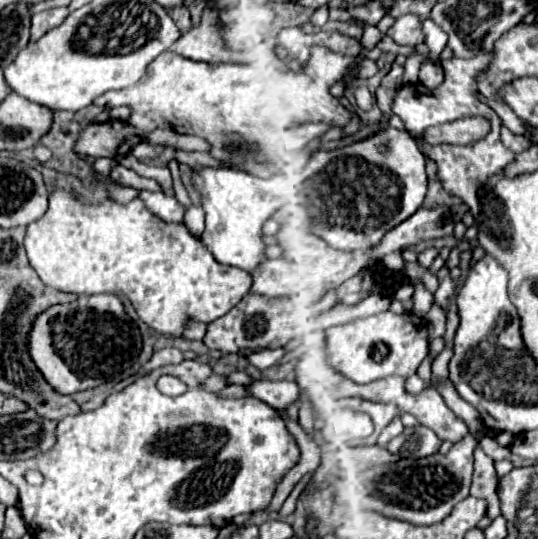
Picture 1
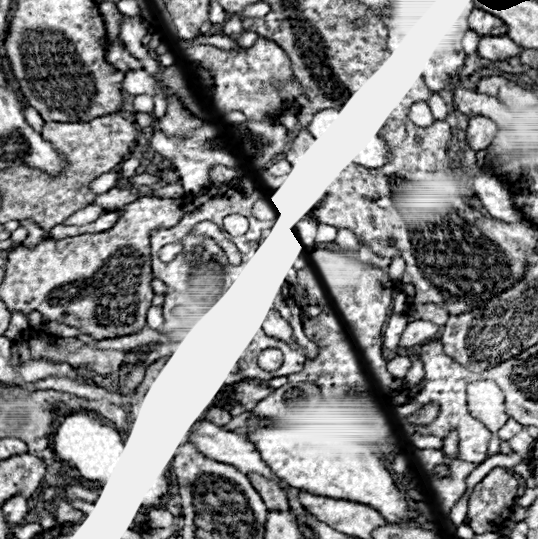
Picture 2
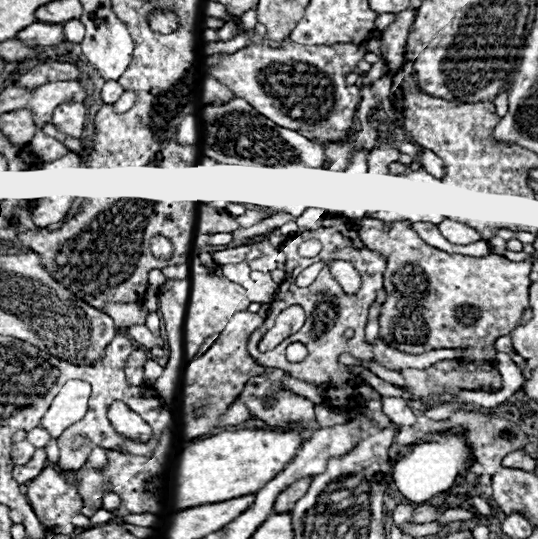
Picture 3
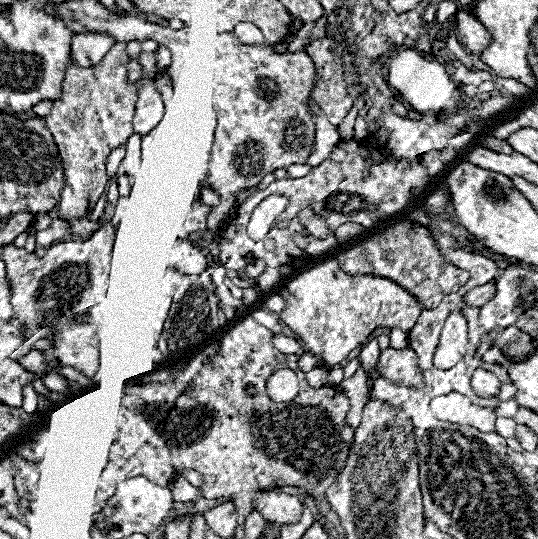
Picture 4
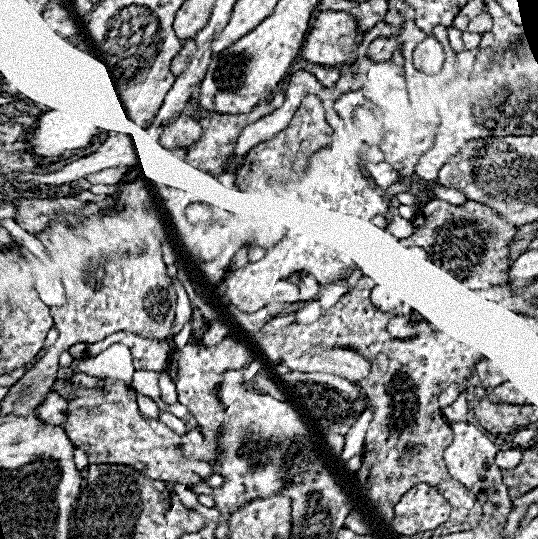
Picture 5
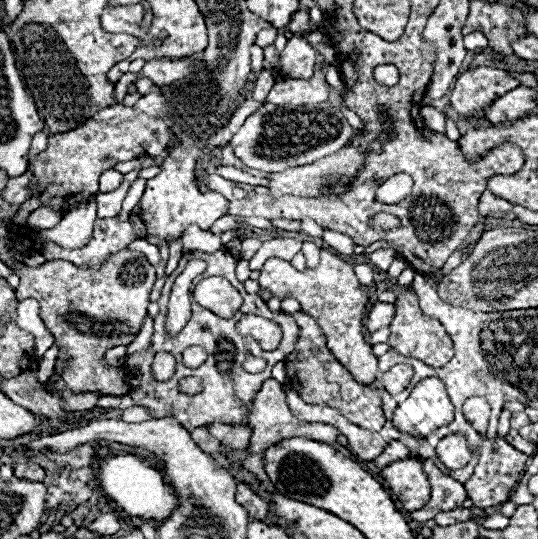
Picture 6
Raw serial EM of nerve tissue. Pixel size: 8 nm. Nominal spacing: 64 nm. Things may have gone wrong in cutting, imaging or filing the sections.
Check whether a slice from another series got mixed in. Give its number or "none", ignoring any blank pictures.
1

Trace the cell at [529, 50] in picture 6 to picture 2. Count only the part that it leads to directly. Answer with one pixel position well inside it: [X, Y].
[495, 49]

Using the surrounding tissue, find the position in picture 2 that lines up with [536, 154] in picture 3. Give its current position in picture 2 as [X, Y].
[5, 171]

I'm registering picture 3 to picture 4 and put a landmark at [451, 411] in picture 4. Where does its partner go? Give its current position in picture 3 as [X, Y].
[71, 397]

